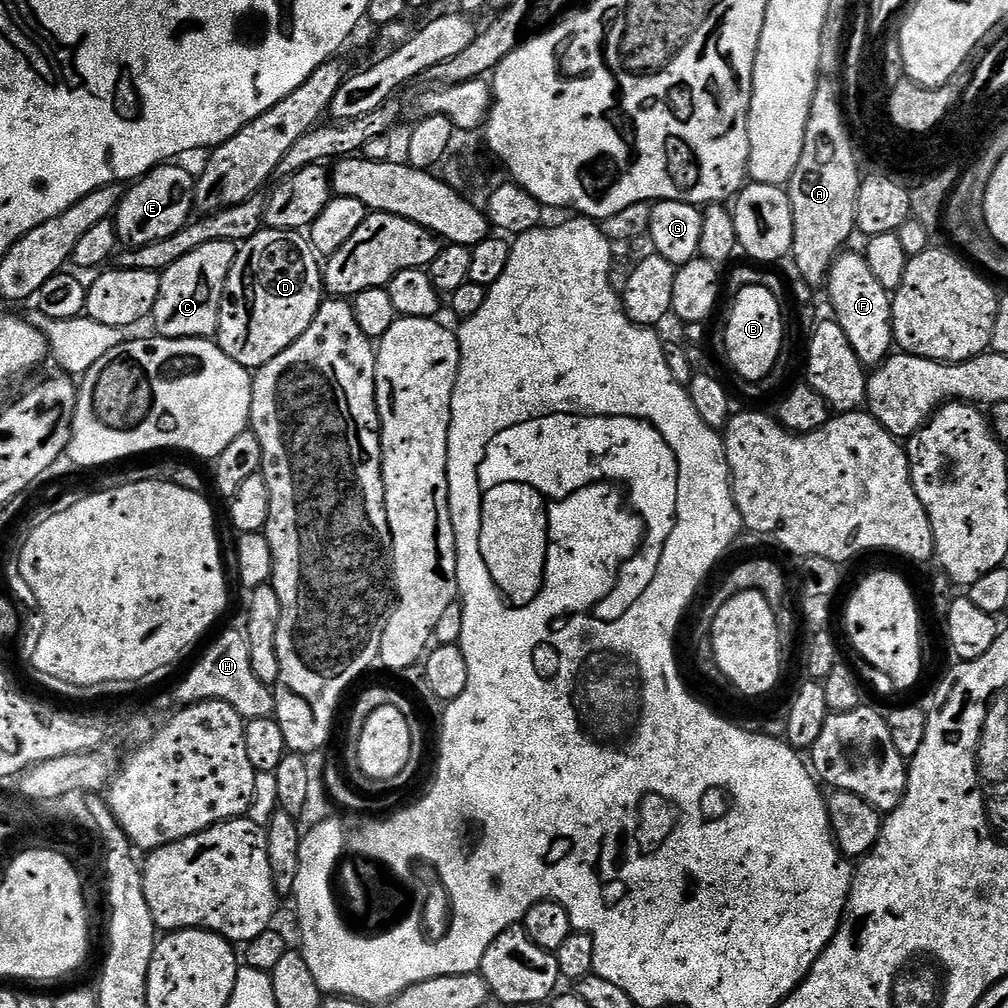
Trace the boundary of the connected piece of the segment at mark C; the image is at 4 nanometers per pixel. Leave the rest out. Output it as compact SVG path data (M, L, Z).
M206 242L206 246L190 250L186 258L178 258L174 266L160 273L158 302L154 302L150 317L150 324L156 327L155 335L199 340L215 337L222 294L230 266L234 266L237 247L234 242Z

